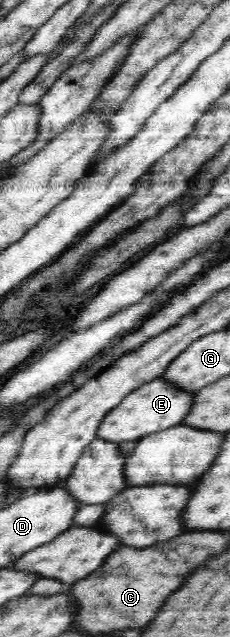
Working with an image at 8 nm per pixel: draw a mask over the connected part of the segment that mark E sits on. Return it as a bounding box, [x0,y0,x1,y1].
[96,378,193,444]

